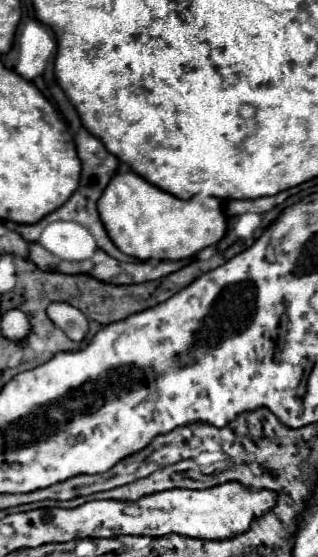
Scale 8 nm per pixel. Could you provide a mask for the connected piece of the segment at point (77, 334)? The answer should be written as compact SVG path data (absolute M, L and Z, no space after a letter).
M53 302L47 308L47 316L49 320L59 326L71 340L83 340L87 334L87 318L83 316L83 312L79 312L75 306L65 304L65 302Z

